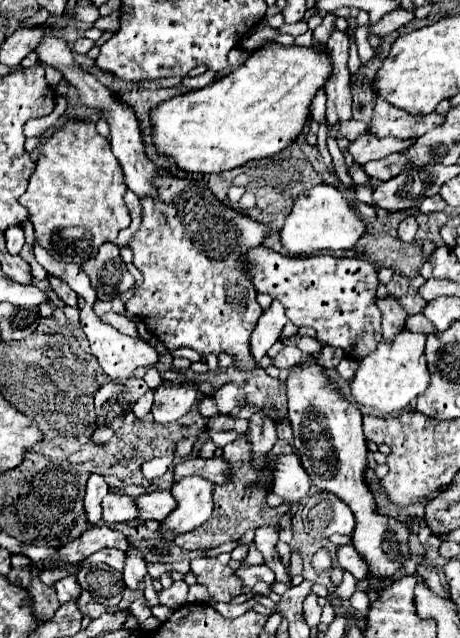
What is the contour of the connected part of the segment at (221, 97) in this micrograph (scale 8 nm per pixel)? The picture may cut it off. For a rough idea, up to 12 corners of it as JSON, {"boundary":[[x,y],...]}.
{"boundary":[[272,42],[162,102],[154,144],[186,172],[290,146],[332,64]]}

